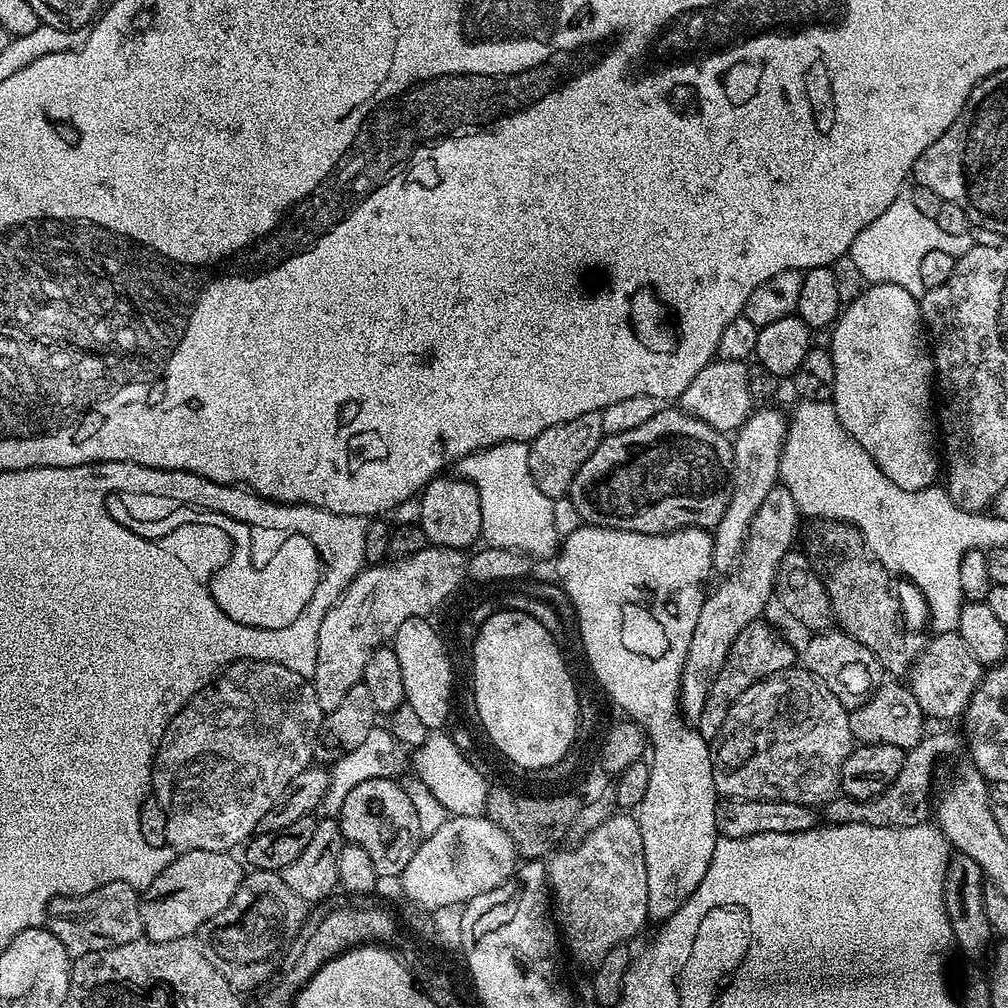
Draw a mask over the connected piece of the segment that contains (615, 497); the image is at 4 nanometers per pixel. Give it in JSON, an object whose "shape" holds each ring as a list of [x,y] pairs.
{"shape":[[[661,407],[654,418],[642,422],[642,426],[634,430],[626,430],[626,434],[605,435],[598,450],[590,454],[574,478],[570,489],[572,507],[578,510],[584,524],[597,524],[600,528],[621,528],[655,536],[693,526],[715,529],[732,493],[732,446],[733,441],[714,426],[692,417],[679,407]]]}

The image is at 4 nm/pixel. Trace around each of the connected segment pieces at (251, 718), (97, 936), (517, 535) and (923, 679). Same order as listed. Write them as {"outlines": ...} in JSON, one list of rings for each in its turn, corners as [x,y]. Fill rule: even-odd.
{"outlines":[[[[239,660],[225,668],[212,683],[207,684],[198,694],[194,694],[194,698],[190,698],[186,706],[182,706],[180,713],[168,724],[166,734],[156,748],[156,758],[152,762],[151,791],[154,793],[154,799],[162,806],[162,810],[166,810],[167,847],[177,853],[190,850],[232,852],[236,847],[239,849],[259,829],[264,815],[283,801],[290,782],[298,778],[298,774],[302,774],[302,770],[313,763],[313,748],[316,746],[316,737],[325,715],[322,706],[318,706],[318,694],[314,690],[311,679],[302,674],[294,674],[294,670],[286,670],[286,666],[278,662]]],[[[110,882],[106,886],[94,890],[88,896],[79,897],[78,903],[72,898],[57,899],[51,905],[51,915],[47,917],[46,927],[48,931],[54,934],[54,938],[58,938],[58,942],[62,942],[62,946],[66,946],[69,957],[72,958],[85,956],[91,952],[106,950],[114,946],[122,946],[126,942],[134,942],[141,939],[144,923],[142,922],[142,914],[140,913],[140,898],[141,893],[133,884]]],[[[507,440],[504,444],[471,452],[456,461],[454,471],[459,479],[468,480],[478,490],[484,523],[482,540],[487,547],[523,552],[529,558],[537,556],[548,561],[557,555],[562,537],[558,534],[558,526],[554,526],[554,500],[538,490],[530,474],[525,441]]],[[[959,631],[942,632],[931,637],[929,644],[921,647],[916,663],[910,669],[910,687],[925,717],[936,720],[952,720],[963,717],[970,698],[980,684],[982,665],[960,637]]]]}

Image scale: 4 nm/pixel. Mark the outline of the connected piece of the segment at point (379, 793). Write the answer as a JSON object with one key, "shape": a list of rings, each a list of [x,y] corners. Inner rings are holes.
{"shape":[[[386,777],[359,782],[358,786],[350,790],[338,815],[338,823],[345,841],[362,846],[362,850],[370,854],[374,870],[380,878],[399,877],[410,858],[414,858],[422,839],[414,805],[407,797],[403,783],[395,782],[395,779]]]}

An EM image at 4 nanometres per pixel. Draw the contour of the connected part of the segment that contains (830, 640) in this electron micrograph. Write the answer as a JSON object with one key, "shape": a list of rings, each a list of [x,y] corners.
{"shape":[[[827,630],[809,635],[808,645],[802,648],[802,664],[817,676],[845,706],[864,703],[866,697],[881,683],[880,660],[854,637],[843,630]]]}

